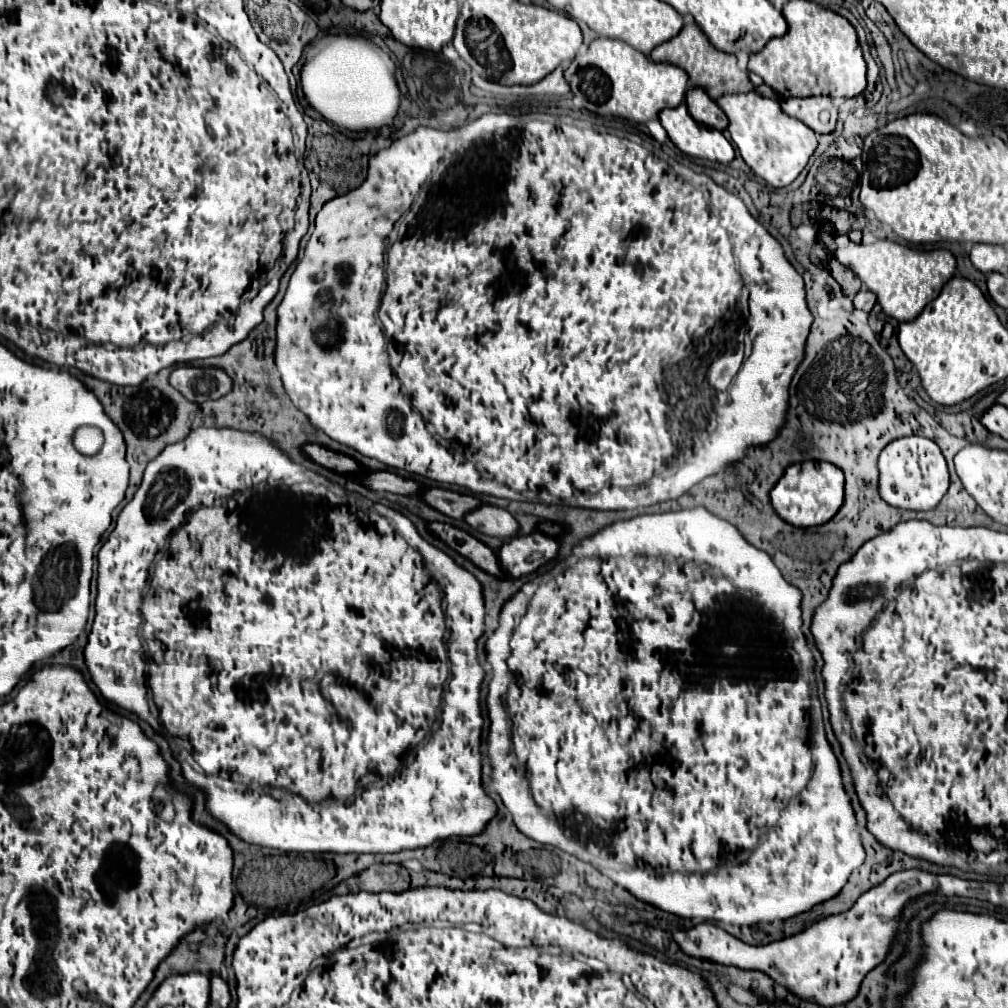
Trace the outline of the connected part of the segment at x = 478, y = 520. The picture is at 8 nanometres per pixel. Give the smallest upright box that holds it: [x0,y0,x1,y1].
[464,505,518,537]

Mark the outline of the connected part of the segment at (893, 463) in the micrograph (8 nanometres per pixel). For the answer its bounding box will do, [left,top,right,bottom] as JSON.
[878,437,950,511]

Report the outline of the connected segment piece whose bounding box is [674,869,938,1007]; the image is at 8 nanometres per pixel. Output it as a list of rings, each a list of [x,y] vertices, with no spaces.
[[[908,869],[890,875],[882,885],[866,891],[850,911],[820,919],[808,929],[782,941],[754,947],[738,941],[736,937],[710,923],[696,925],[690,931],[676,931],[674,941],[680,951],[688,957],[720,965],[732,965],[746,971],[762,971],[770,975],[774,983],[784,985],[788,991],[792,991],[798,999],[814,1001],[826,1007],[840,1005],[850,1001],[858,993],[860,983],[864,979],[860,973],[870,971],[884,961],[886,951],[894,939],[902,905],[920,893],[936,889],[938,875],[922,869]]]

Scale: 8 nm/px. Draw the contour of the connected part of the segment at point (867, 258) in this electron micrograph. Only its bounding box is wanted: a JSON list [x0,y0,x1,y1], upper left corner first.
[836,241,956,321]

